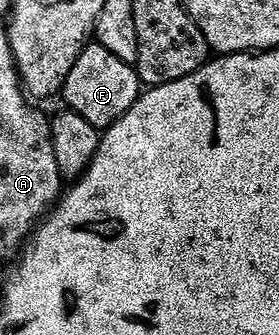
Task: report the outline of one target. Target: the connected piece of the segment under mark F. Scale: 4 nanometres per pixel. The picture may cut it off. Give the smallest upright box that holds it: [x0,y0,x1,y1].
[61,45,141,129]

